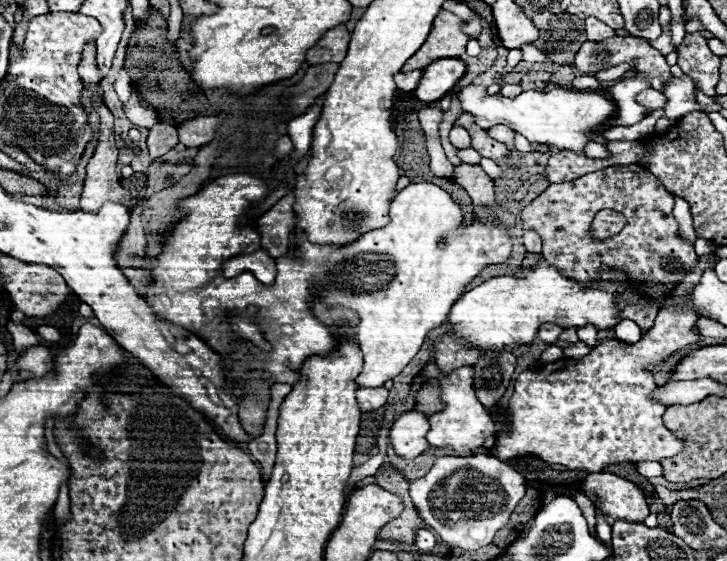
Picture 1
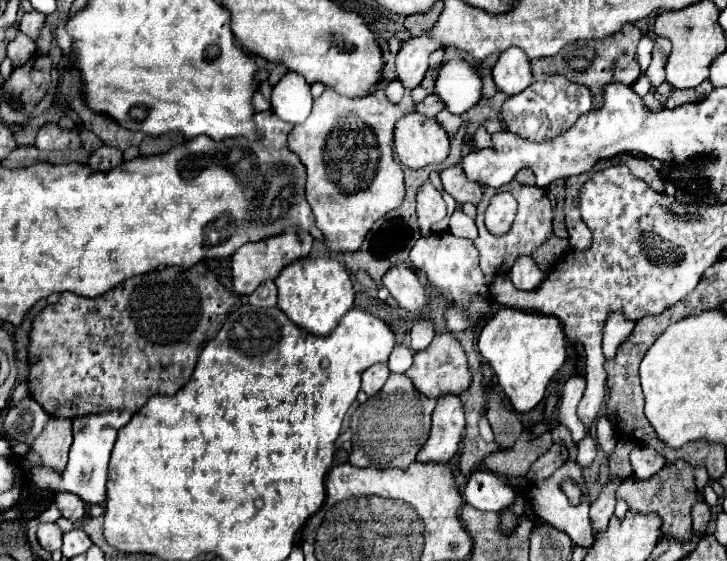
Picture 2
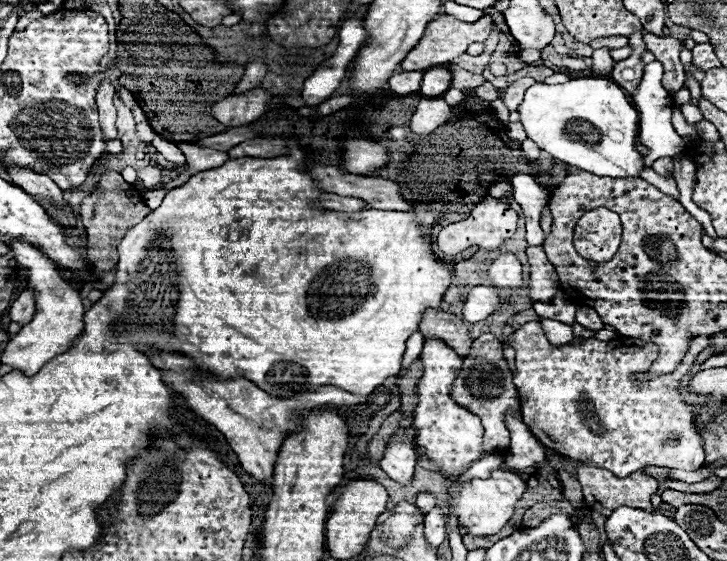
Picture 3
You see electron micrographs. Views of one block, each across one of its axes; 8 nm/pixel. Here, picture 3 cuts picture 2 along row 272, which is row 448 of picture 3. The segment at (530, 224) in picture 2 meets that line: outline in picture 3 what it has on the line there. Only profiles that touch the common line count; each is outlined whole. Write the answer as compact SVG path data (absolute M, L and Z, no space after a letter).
M482 334L480 338L474 340L472 352L470 352L470 356L464 358L462 370L460 370L458 378L454 380L452 398L460 406L464 406L470 412L474 412L476 416L480 416L484 430L486 430L484 432L484 452L500 452L510 446L510 434L504 424L504 414L510 408L518 410L520 402L518 402L518 390L512 384L512 372L502 356L502 342L494 334Z

